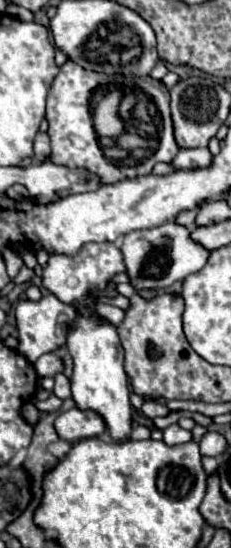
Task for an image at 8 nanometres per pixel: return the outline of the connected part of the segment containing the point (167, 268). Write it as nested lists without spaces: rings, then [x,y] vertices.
[[[171,220],[169,224],[161,224],[159,228],[129,232],[123,236],[121,252],[125,274],[129,276],[129,284],[135,288],[135,292],[169,288],[175,284],[175,280],[181,282],[185,276],[199,272],[205,266],[209,252],[201,248],[201,244],[193,244],[193,240],[189,240],[189,232],[189,228]]]

